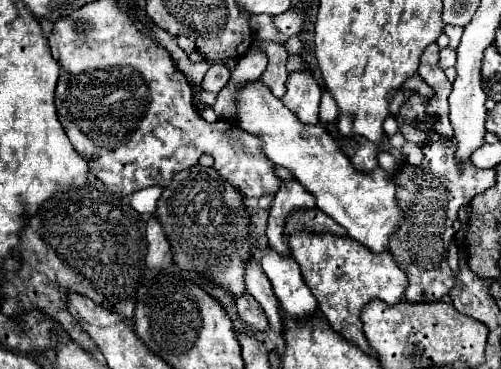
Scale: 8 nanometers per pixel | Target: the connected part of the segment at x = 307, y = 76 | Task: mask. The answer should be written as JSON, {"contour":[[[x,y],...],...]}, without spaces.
{"contour":[[[290,71],[286,81],[286,95],[282,103],[302,121],[318,123],[318,105],[320,105],[322,87],[318,85],[312,71]]]}

